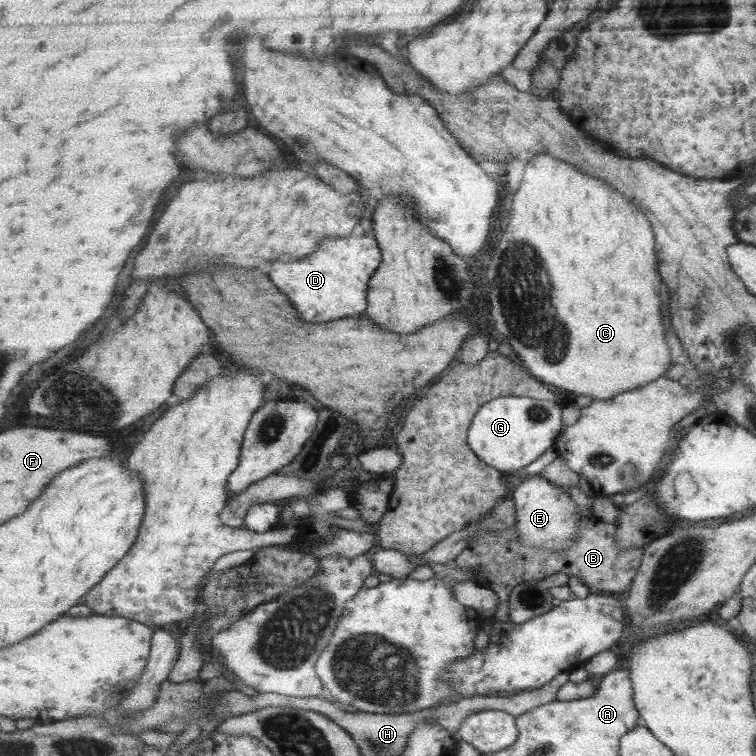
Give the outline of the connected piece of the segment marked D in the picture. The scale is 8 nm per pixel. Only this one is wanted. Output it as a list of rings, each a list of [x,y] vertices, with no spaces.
[[[375,236],[324,238],[320,249],[301,260],[274,260],[267,272],[285,296],[303,314],[304,322],[329,322],[358,318],[368,309],[370,280],[382,263],[382,249]]]

